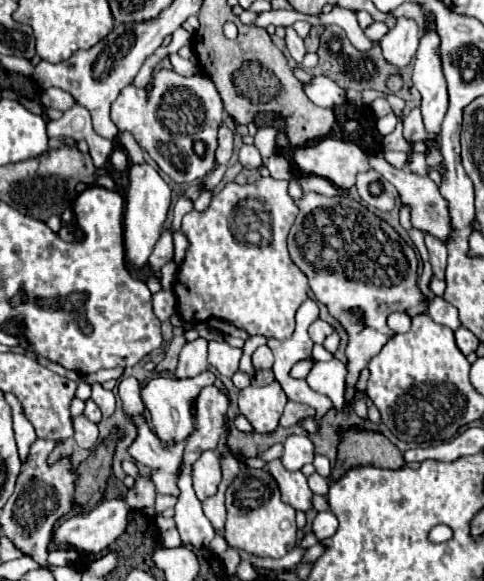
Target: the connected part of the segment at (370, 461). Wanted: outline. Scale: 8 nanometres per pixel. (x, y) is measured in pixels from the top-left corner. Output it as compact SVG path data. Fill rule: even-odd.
M349 430L347 434L343 434L343 440L339 444L339 456L331 472L331 480L341 480L345 472L357 466L397 470L405 466L405 460L399 448L391 444L383 434L367 430Z

